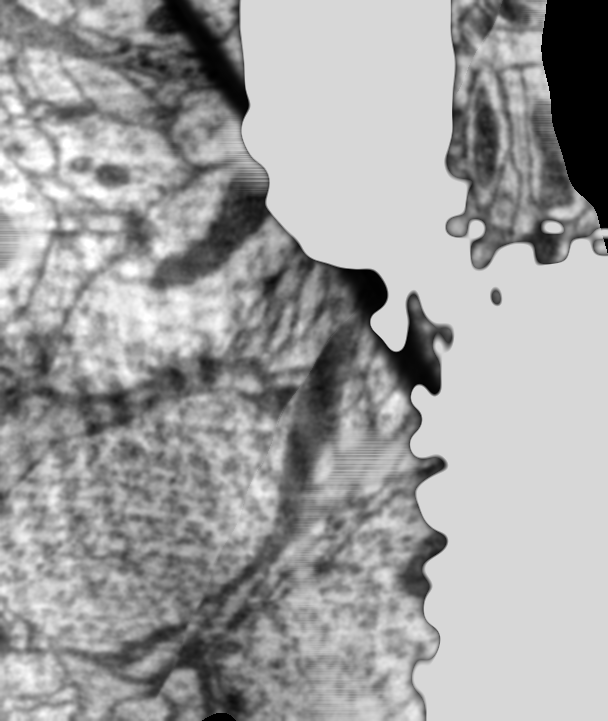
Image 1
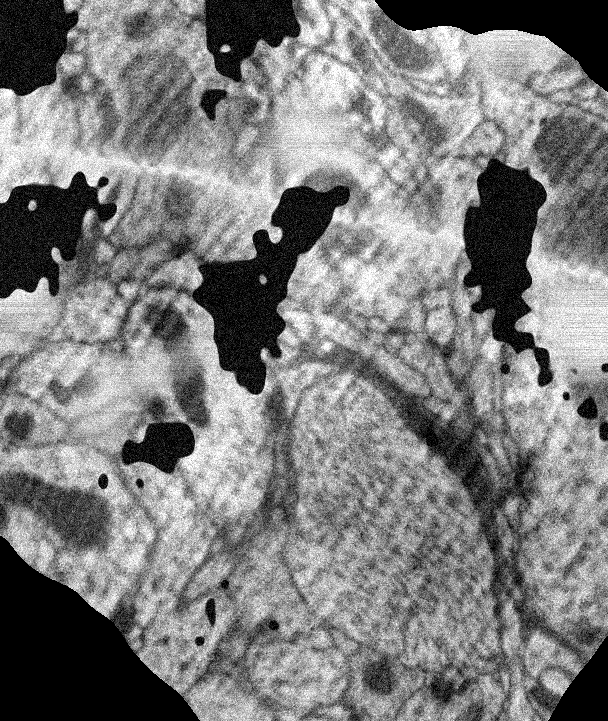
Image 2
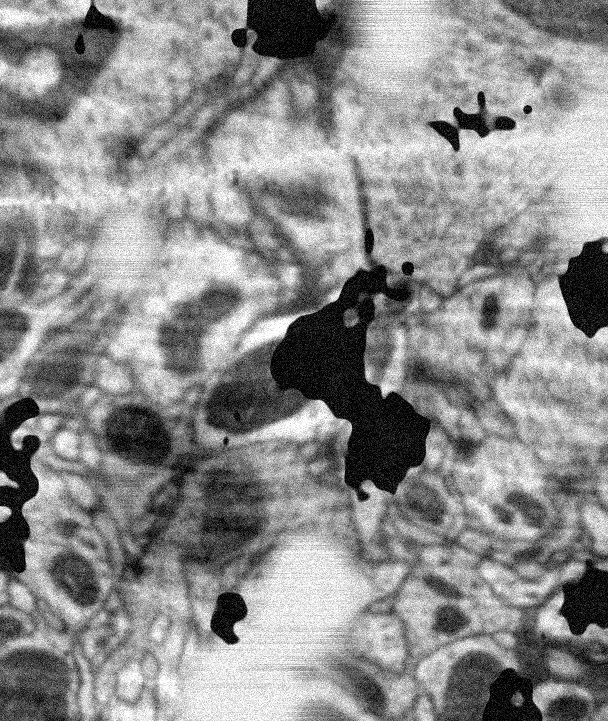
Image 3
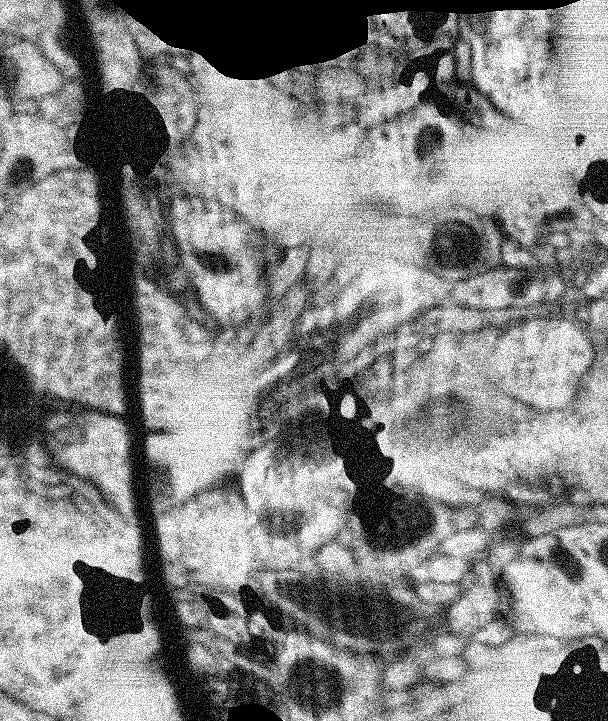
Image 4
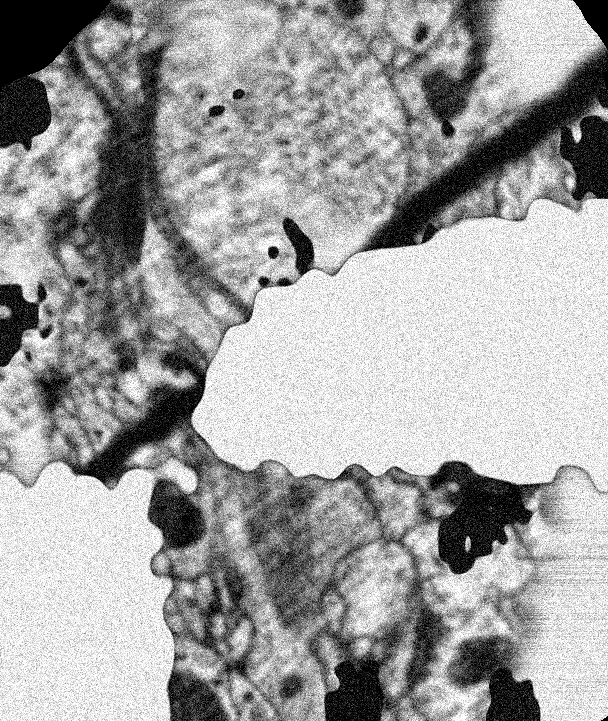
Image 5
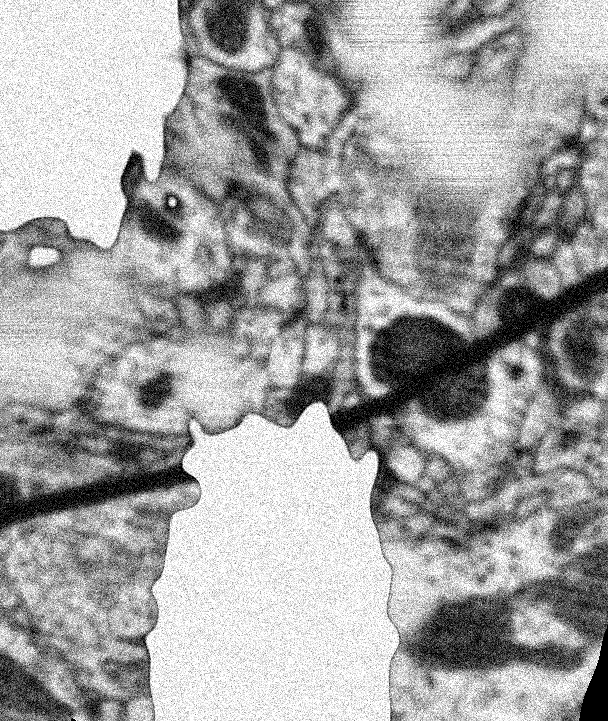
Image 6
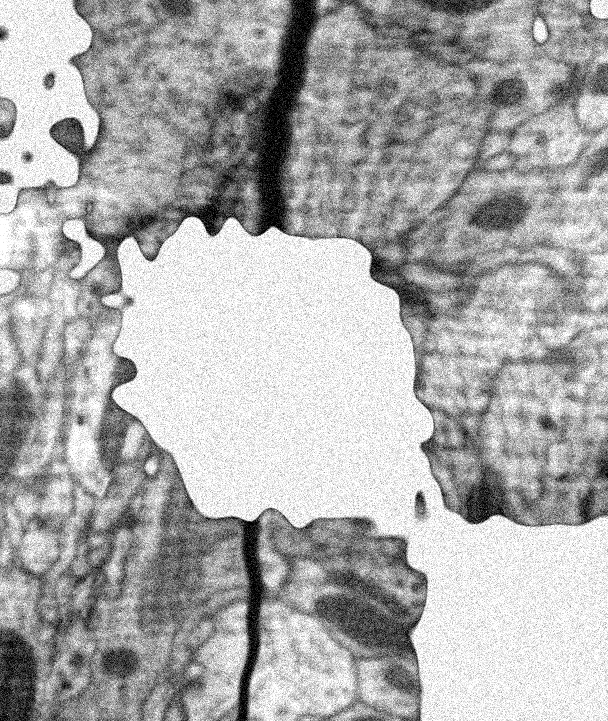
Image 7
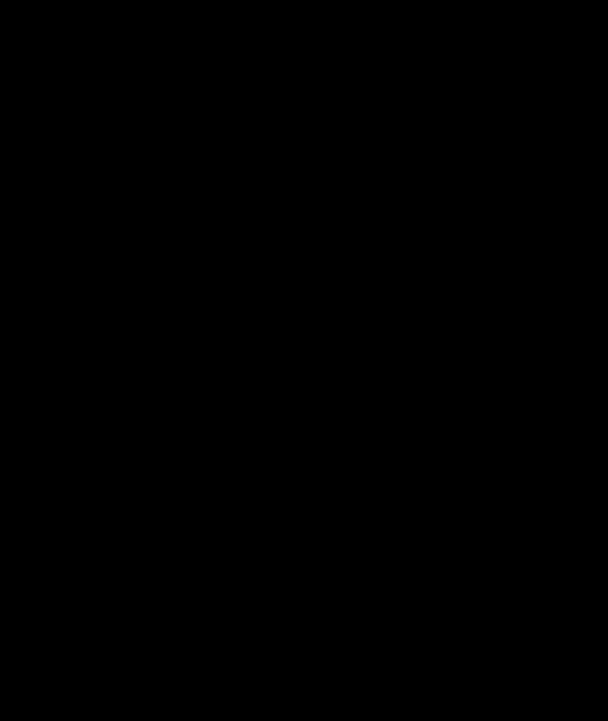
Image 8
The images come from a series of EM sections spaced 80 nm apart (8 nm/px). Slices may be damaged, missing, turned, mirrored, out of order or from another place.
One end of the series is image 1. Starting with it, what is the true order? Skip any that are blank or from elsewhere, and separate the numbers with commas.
1, 2, 7, 5, 6, 3, 4

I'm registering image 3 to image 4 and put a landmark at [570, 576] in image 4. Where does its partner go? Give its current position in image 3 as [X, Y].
[43, 521]

